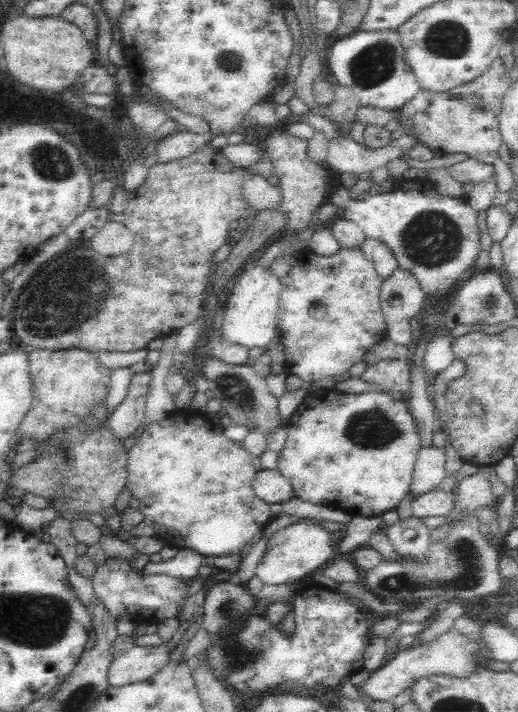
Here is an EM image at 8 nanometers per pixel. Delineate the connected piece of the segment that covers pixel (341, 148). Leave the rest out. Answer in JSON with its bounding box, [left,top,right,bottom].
[326,132,419,174]

